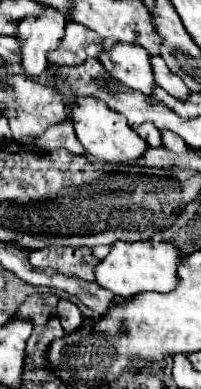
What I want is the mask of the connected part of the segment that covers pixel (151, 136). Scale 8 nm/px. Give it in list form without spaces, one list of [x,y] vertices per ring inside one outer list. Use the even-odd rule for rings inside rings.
[[[143,122],[141,126],[135,128],[135,132],[137,132],[139,136],[143,136],[143,138],[149,142],[151,148],[159,148],[159,146],[161,146],[161,132],[159,132],[151,122]]]

